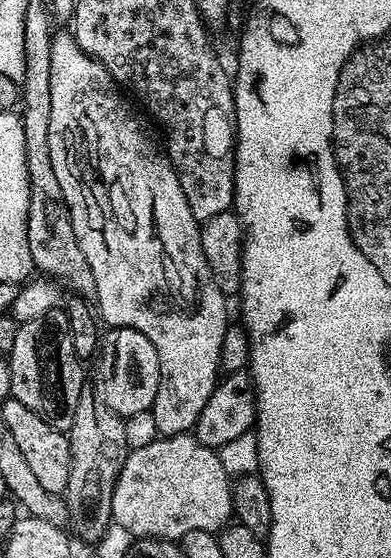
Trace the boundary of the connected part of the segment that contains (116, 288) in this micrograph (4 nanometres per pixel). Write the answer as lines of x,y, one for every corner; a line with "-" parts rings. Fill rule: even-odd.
59,35
52,36
51,39
51,62
49,63
49,95
51,96
51,106
49,107
49,159
53,163
53,175
57,179
59,184
59,190
63,196
64,203
67,204
67,210
71,216
71,222
73,223
73,235
77,235
77,243
81,247
81,251
85,255
87,260
87,266
89,271
93,275
95,280
95,292
93,294
94,300
99,300
99,313
103,316
104,326
114,327
116,329
136,329
141,331
141,335
146,341
146,344
150,345
152,349
157,351
159,356
159,386
157,387
157,395
155,396
155,402
152,403
150,410
153,416
157,419
157,431
159,432
159,437
178,437
180,435
187,435
194,430
197,419
201,415
201,411
205,411
205,403
209,403
209,395
213,395
215,386
217,384
217,378
220,376
221,370
219,368
219,360
221,359
221,343
225,339
225,331
227,330
229,324
229,318
227,318
227,301
228,298
219,290
217,283
215,282
215,276
211,274
211,268
209,263
205,259
205,251
201,251
201,235
199,230
201,228
200,222
196,221
193,211
189,207
189,199
185,197
185,191
181,189
181,183
179,182
179,177
175,174
175,168
171,166
171,159
167,156
164,146
159,145
155,142
155,137
150,133
149,130
143,126
143,121
141,118
135,114
135,109
130,105
129,102
123,98
124,90
120,88
114,77
112,77
111,72
107,70
101,62
99,62
98,57
91,57
87,53
84,53
80,49
77,42
75,42
74,36
67,35
67,37
59,37

